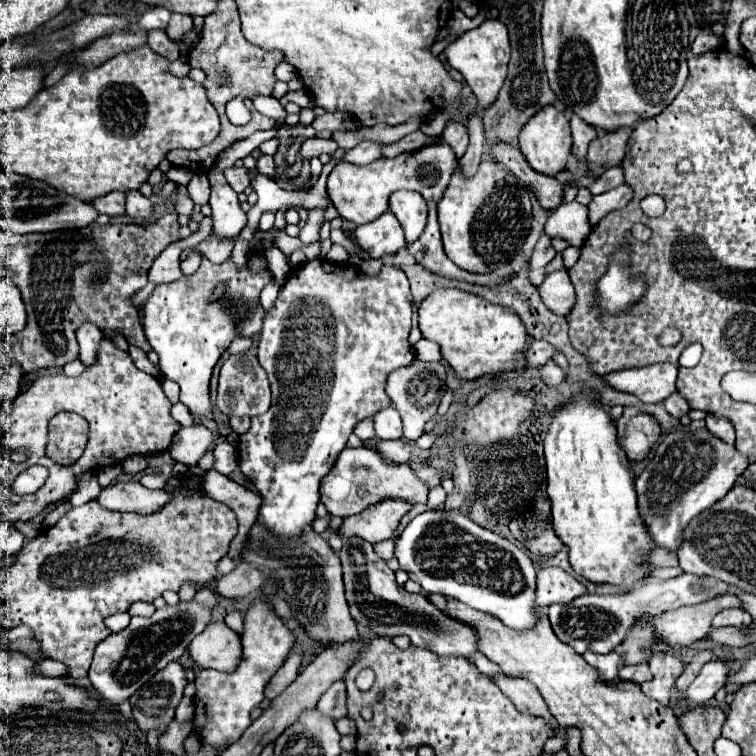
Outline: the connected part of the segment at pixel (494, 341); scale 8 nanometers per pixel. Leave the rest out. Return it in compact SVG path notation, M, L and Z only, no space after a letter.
M438 289L430 293L418 309L418 321L424 339L440 345L442 357L460 379L498 375L516 367L520 361L518 353L528 343L528 333L514 313L460 289Z

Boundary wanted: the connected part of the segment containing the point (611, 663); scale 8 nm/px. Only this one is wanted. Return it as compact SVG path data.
M592 651L584 653L584 659L588 665L592 665L602 679L614 679L618 677L618 665L620 665L620 655L616 651L610 651L606 655L598 655Z

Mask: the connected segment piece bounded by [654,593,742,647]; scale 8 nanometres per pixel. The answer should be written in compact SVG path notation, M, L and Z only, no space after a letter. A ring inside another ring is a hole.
M718 595L714 599L708 599L706 603L680 607L674 611L666 611L662 615L656 615L654 627L658 633L658 639L668 643L670 647L684 647L692 645L694 641L706 637L706 633L712 627L712 617L728 607L742 607L738 603L736 595Z

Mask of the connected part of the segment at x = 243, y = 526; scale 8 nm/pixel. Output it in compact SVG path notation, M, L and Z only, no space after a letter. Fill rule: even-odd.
M214 469L206 473L206 477L202 481L202 489L212 499L222 501L228 507L232 507L234 513L236 513L236 517L238 517L240 529L238 529L238 535L234 537L234 541L230 543L230 551L228 551L228 557L238 563L240 555L242 555L244 541L246 541L252 525L258 519L258 511L262 507L262 501L260 501L262 497L258 493L254 493L254 491L238 485L238 483L230 483L228 477L220 475Z

